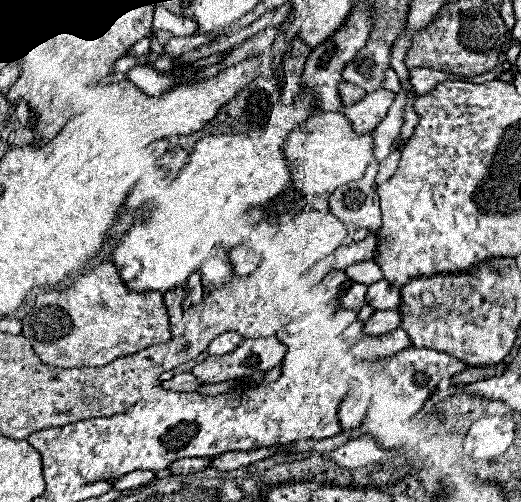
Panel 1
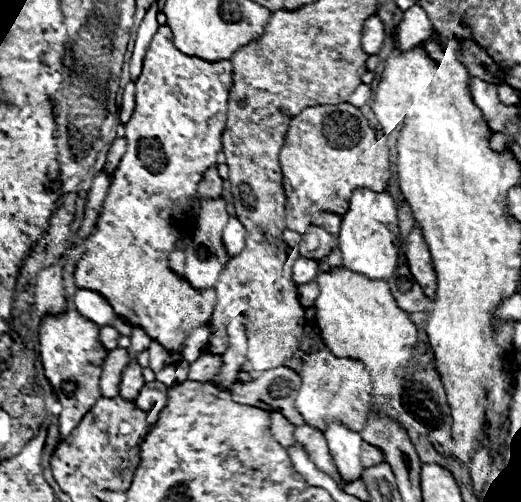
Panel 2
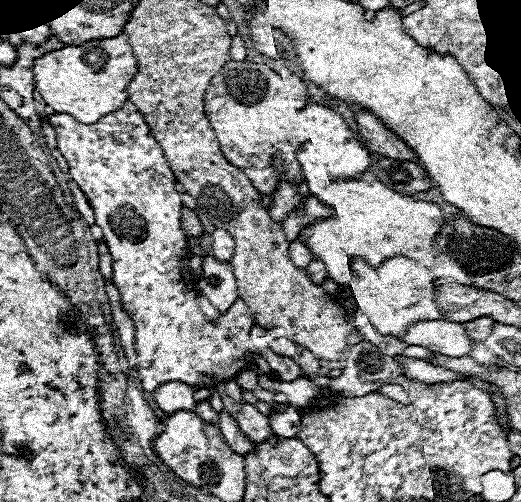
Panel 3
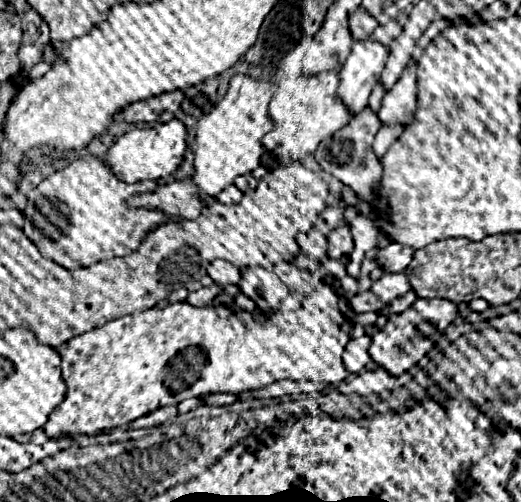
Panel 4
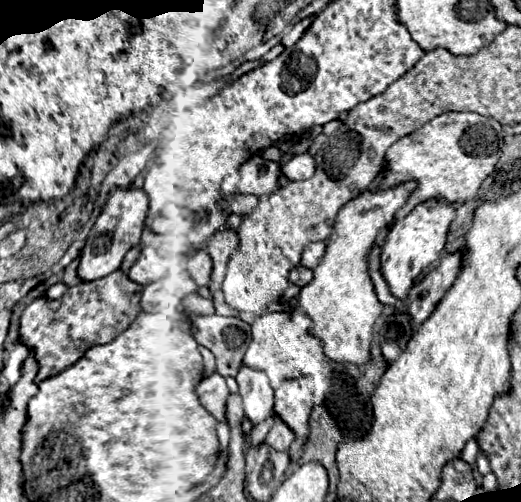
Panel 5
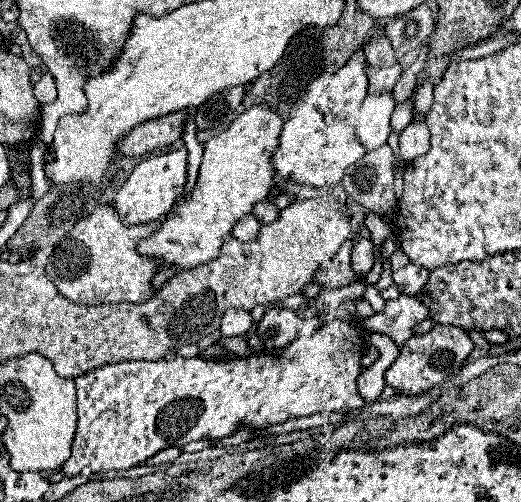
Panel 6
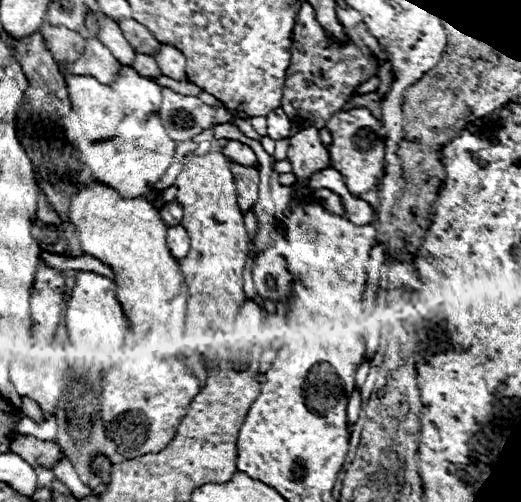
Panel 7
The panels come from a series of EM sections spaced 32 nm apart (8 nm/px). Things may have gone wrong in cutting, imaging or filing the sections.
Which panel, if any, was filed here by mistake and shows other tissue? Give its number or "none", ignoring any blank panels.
none

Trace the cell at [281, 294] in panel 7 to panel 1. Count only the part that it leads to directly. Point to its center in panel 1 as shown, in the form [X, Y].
[251, 358]

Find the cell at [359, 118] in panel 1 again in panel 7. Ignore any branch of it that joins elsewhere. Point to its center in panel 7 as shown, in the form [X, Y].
[143, 94]

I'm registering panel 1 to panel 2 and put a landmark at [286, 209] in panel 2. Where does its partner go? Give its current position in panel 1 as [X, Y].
[152, 344]

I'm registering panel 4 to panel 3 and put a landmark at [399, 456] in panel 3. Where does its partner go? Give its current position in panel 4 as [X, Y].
[470, 155]

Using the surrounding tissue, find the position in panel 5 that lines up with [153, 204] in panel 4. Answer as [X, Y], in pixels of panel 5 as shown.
[385, 200]

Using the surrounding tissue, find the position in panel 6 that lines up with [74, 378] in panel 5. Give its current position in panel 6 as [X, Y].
[503, 240]

